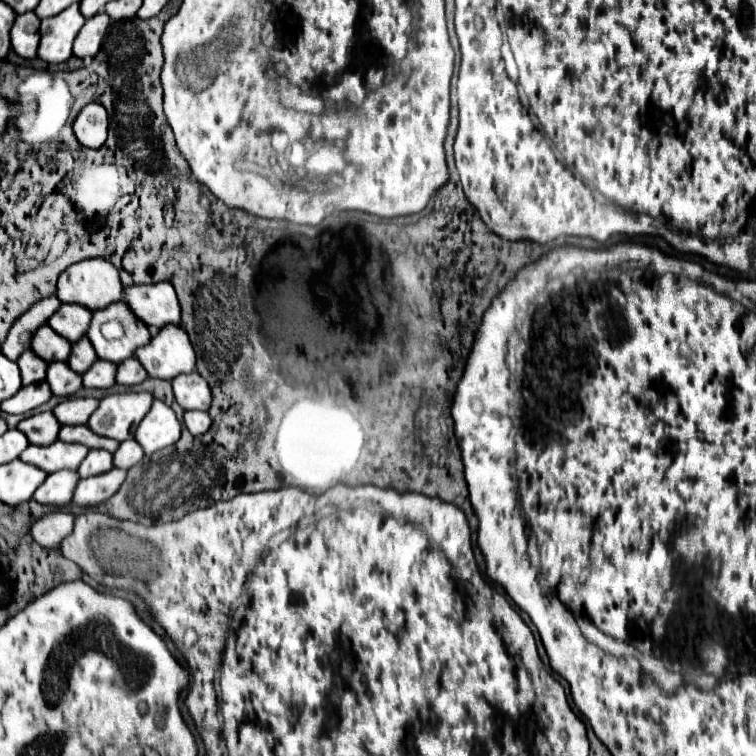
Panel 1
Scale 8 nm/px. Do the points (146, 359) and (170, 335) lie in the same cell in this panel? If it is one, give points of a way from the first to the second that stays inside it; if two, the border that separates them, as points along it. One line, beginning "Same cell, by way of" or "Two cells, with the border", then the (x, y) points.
Same cell, by way of (157, 348)

